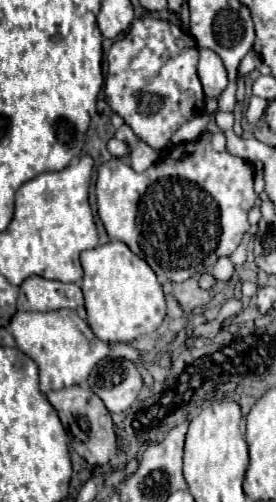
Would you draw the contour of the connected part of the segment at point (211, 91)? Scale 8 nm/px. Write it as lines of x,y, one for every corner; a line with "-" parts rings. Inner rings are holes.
205,48
199,50
199,78
207,98
219,98
227,88
227,70
221,58

